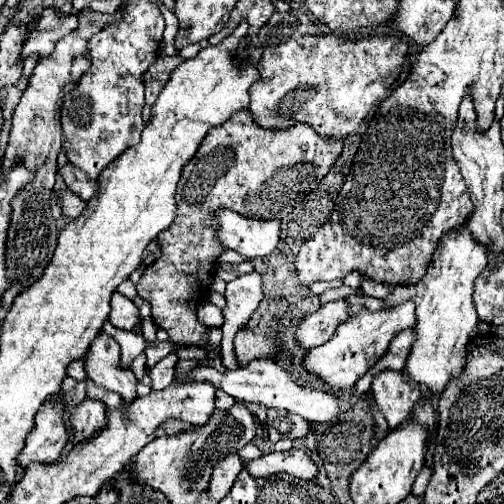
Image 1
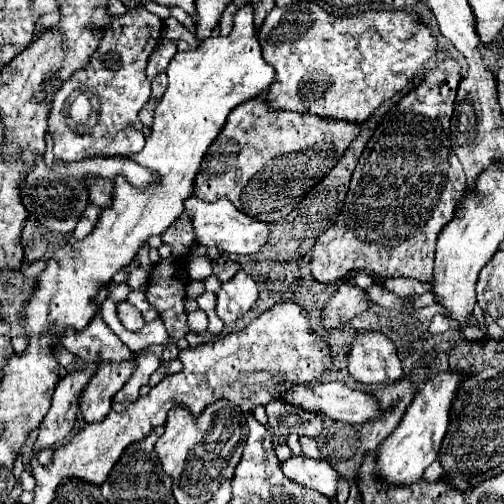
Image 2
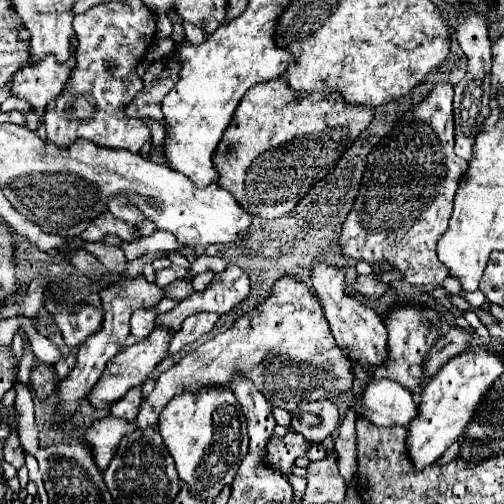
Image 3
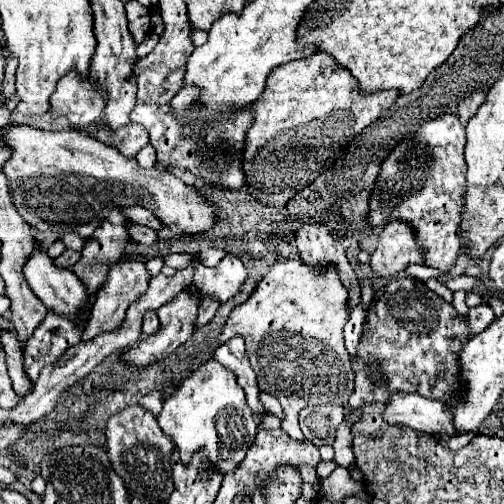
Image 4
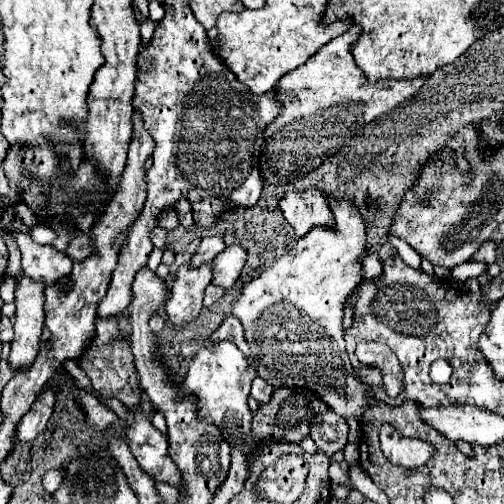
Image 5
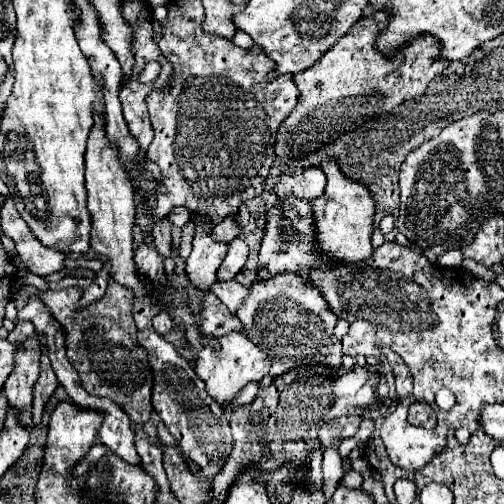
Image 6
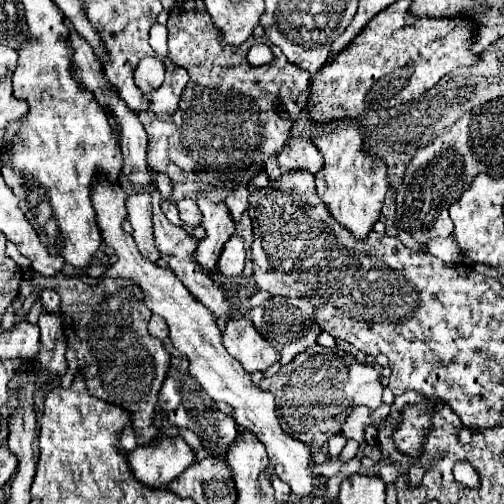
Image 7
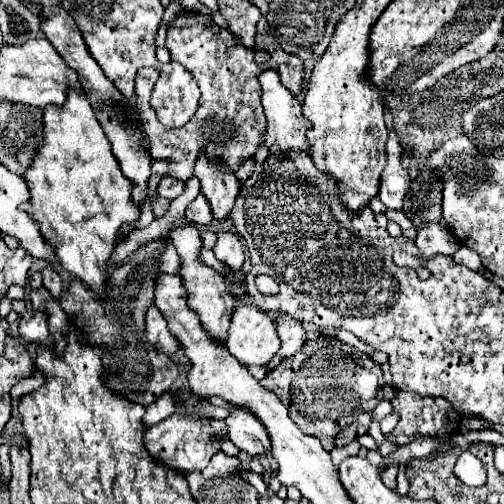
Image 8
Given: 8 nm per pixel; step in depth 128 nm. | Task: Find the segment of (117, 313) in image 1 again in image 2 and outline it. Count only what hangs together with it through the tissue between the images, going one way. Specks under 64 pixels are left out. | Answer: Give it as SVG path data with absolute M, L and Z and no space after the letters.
M120 302L120 304L118 304L118 318L120 318L120 322L122 322L128 330L132 330L132 332L138 332L138 330L144 326L144 318L142 318L140 310L138 310L138 308L132 308L132 304Z

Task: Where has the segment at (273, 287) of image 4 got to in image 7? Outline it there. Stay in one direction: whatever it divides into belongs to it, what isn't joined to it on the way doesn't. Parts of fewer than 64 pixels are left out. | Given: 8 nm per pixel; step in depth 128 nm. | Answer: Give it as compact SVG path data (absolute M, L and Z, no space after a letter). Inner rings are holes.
M346 124L336 128L326 138L316 138L314 142L324 154L324 166L316 174L316 190L320 190L320 198L328 202L332 216L344 224L356 238L366 238L378 220L388 182L388 166L380 160L380 156L372 154L364 144L364 134L358 124ZM270 298L264 306L250 310L250 320L256 324L260 334L280 352L282 356L282 366L292 362L292 358L306 350L308 346L316 344L316 336L320 334L320 326L312 320L312 304L306 300L284 300L284 298Z

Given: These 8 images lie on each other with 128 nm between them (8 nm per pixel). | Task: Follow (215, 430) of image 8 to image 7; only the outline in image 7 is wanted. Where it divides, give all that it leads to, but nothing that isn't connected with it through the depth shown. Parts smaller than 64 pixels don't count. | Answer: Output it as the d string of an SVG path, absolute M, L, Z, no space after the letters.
M158 434L150 444L138 446L128 454L136 480L148 486L166 486L180 472L196 462L194 450L184 442L182 436Z

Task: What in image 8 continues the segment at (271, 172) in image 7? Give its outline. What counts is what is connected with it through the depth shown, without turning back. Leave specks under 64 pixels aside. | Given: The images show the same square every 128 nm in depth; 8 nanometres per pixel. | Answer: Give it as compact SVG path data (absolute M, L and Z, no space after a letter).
M264 70L260 76L260 86L262 86L262 106L264 114L268 118L268 128L266 128L266 146L270 154L288 154L292 150L310 150L310 144L306 140L306 130L310 128L310 122L306 120L302 112L302 104L298 102L296 94L292 94L282 82L280 74L276 70Z

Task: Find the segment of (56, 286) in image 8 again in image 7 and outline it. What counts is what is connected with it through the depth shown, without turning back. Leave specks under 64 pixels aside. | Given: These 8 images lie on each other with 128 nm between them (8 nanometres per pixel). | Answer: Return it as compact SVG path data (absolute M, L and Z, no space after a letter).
M44 288L40 292L42 296L42 304L44 304L44 310L58 310L58 304L60 304L60 296L54 292L54 288Z

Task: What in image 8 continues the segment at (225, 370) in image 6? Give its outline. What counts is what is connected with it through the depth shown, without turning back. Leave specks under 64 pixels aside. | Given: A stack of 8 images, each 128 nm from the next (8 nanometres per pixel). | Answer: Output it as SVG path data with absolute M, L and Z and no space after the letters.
M238 306L232 314L226 346L242 364L268 364L280 348L276 322L258 306Z

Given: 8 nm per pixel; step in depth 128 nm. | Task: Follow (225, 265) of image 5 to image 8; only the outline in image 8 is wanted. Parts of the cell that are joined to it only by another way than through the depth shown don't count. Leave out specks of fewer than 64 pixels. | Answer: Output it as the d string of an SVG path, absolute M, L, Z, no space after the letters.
M218 232L214 254L220 262L228 264L232 270L240 270L240 266L244 262L242 244L240 244L238 236L232 234L232 232Z

